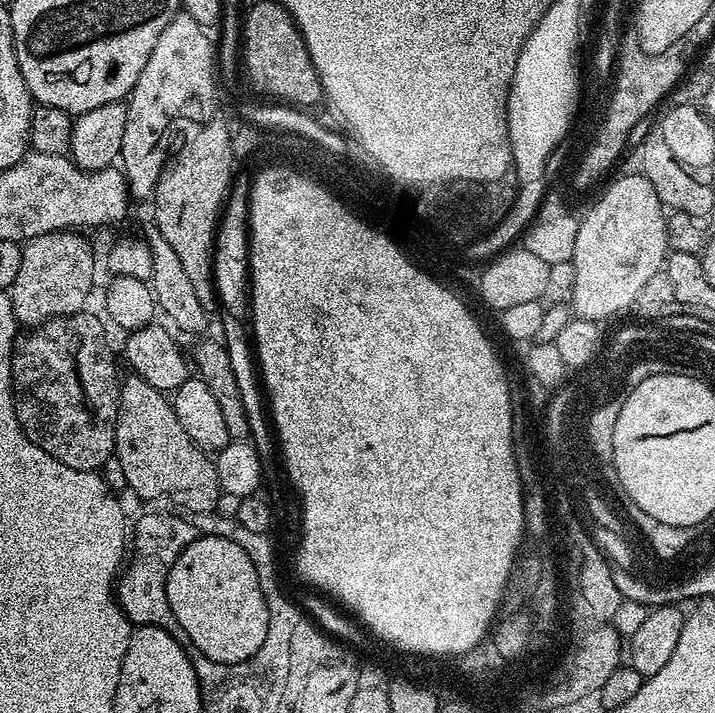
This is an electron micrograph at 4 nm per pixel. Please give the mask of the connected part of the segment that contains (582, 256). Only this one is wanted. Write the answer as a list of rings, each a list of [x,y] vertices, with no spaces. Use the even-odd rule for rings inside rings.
[[[643,174],[624,176],[616,180],[600,196],[600,201],[579,221],[577,240],[574,242],[571,258],[575,269],[575,279],[570,291],[570,307],[581,320],[605,322],[611,316],[624,312],[635,305],[638,292],[654,274],[662,271],[668,247],[668,221],[666,209],[660,203],[658,194],[654,194],[654,186]]]

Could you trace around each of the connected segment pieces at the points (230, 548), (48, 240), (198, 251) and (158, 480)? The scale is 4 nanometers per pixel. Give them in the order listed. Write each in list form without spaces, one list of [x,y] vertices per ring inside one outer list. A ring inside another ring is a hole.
[[[201,535],[193,544],[182,550],[180,557],[172,563],[166,578],[166,598],[170,602],[170,610],[174,610],[174,618],[178,618],[178,626],[186,630],[190,642],[219,664],[237,664],[257,652],[266,642],[268,614],[266,598],[263,597],[258,574],[254,570],[254,562],[246,554],[242,546],[238,546],[226,538]]]
[[[76,230],[51,232],[27,241],[21,250],[21,266],[10,289],[17,325],[44,324],[56,316],[85,311],[96,280],[96,256]]]
[[[214,121],[205,123],[201,127],[205,128],[174,156],[170,167],[160,175],[154,193],[154,223],[167,242],[170,242],[171,249],[178,254],[195,293],[206,306],[217,303],[212,276],[213,248],[217,224],[234,177],[234,159],[226,124]]]
[[[135,374],[123,377],[120,386],[114,460],[115,463],[120,463],[120,472],[124,475],[129,490],[144,500],[169,500],[170,503],[185,508],[180,509],[185,513],[195,514],[213,511],[217,507],[215,504],[222,499],[216,465],[209,453],[202,451],[190,438],[190,434],[182,430],[182,422],[178,422],[178,414],[172,409],[171,399]]]

